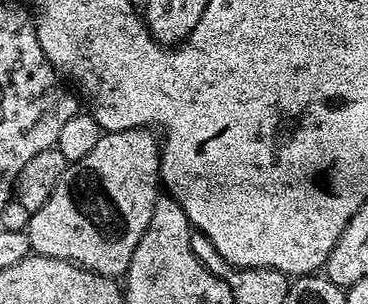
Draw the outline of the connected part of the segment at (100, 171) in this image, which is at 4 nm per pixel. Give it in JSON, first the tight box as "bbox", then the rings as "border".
{"bbox":[26,128,161,279],"border":[[[138,128],[136,130],[112,130],[110,132],[100,133],[97,144],[93,144],[93,148],[86,156],[81,156],[81,160],[68,164],[63,169],[63,174],[57,180],[57,184],[53,188],[53,192],[45,204],[41,204],[41,208],[33,211],[29,224],[27,225],[26,234],[31,241],[31,249],[36,255],[44,258],[60,258],[66,262],[74,262],[76,266],[82,266],[84,270],[91,271],[92,274],[103,274],[106,278],[118,279],[120,276],[126,275],[127,265],[131,262],[133,252],[149,220],[153,214],[153,208],[157,201],[157,193],[155,194],[155,185],[160,185],[159,177],[159,155],[161,153],[161,142],[158,137],[150,129]]]}

